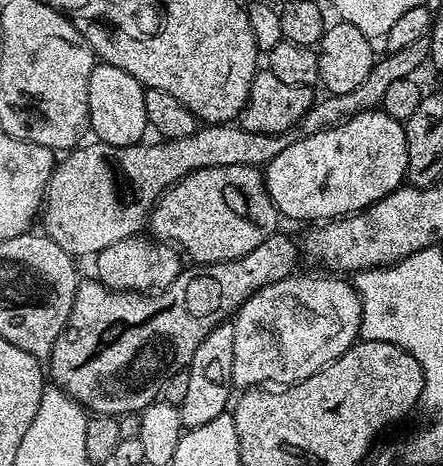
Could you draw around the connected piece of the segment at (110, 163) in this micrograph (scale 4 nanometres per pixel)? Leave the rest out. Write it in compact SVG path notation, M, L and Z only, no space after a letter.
M414 41L414 45L406 45L406 49L387 52L372 64L362 85L350 89L350 93L325 94L324 99L317 98L294 130L283 131L280 135L250 133L239 125L204 125L190 137L156 143L141 141L132 147L115 147L99 141L85 142L69 150L61 158L65 159L53 166L42 204L43 234L62 245L64 252L70 256L95 257L99 251L106 249L106 245L114 245L114 241L137 234L143 228L140 226L149 222L160 196L178 180L198 169L222 165L263 168L298 136L322 133L334 125L345 123L358 113L379 108L386 89L394 81L413 78L423 63L426 63L425 41Z

